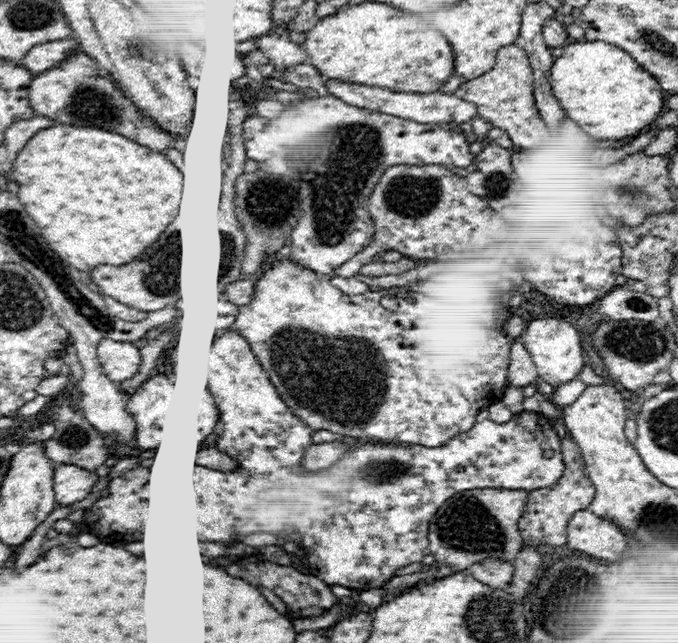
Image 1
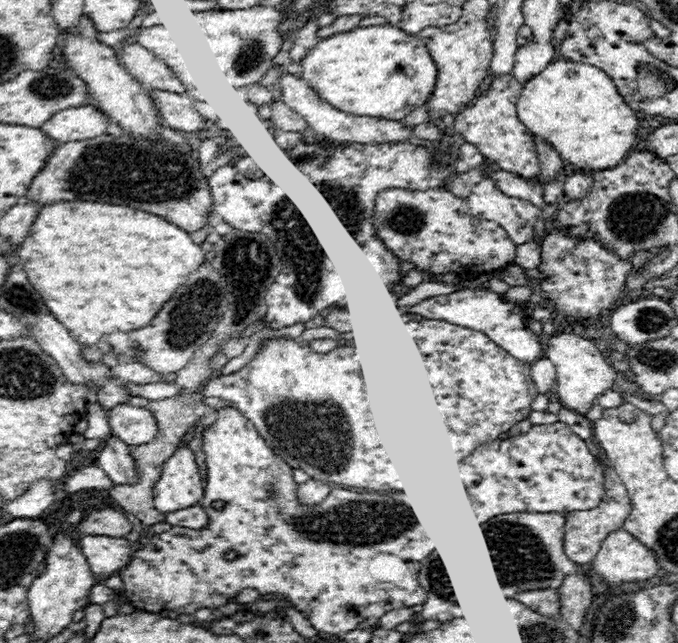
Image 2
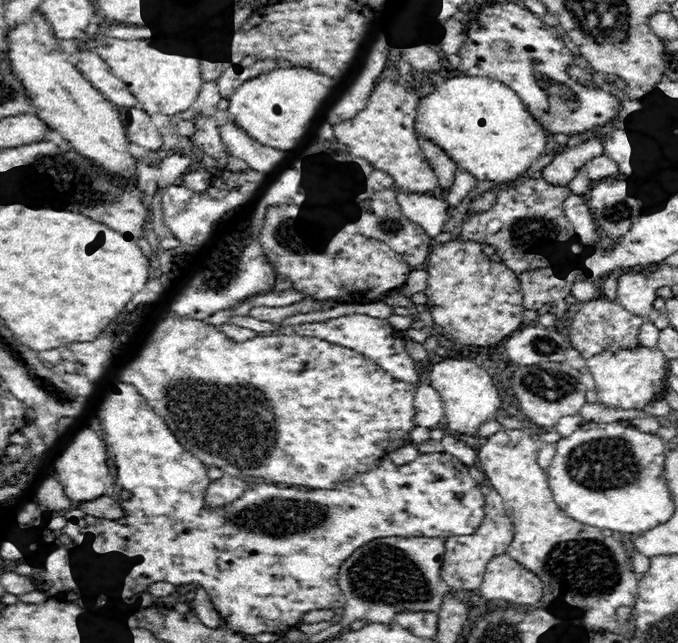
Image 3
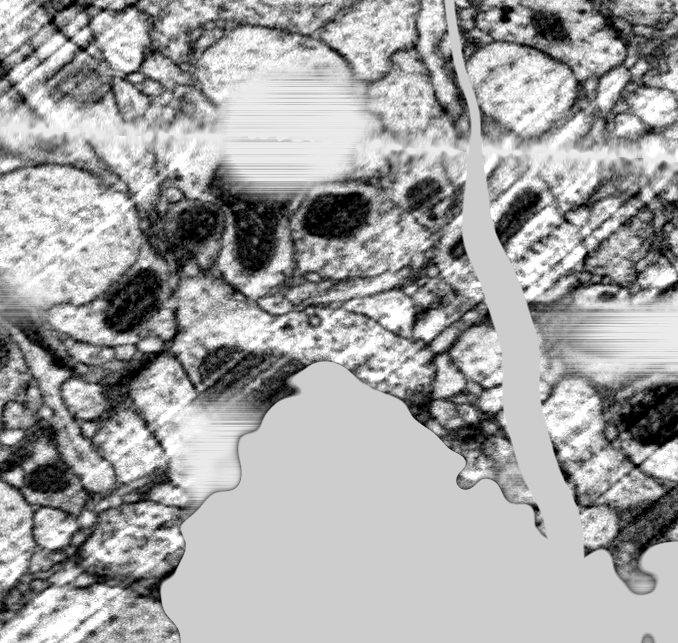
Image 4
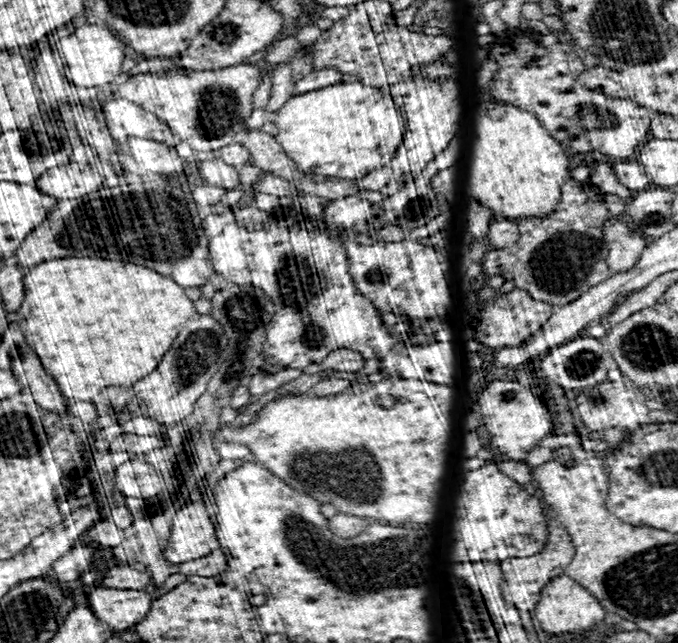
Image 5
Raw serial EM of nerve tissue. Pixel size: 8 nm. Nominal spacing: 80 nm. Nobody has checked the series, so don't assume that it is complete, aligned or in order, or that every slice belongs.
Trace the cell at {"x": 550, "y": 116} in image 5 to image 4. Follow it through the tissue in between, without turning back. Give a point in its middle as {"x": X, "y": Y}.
{"x": 533, "y": 5}

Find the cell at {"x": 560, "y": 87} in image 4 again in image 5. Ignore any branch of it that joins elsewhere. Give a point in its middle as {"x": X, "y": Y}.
{"x": 498, "y": 155}

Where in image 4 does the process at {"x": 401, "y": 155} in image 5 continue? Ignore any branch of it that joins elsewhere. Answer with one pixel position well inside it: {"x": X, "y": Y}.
{"x": 384, "y": 21}

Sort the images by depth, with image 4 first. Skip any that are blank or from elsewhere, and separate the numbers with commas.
4, 1, 3, 2, 5

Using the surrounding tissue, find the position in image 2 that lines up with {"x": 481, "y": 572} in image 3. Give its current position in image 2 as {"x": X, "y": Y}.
{"x": 598, "y": 543}

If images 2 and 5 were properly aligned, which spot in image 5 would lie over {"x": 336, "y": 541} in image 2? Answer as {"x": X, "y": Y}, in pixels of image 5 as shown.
{"x": 380, "y": 578}

